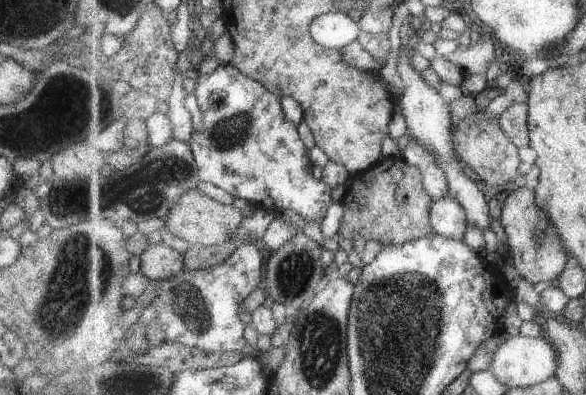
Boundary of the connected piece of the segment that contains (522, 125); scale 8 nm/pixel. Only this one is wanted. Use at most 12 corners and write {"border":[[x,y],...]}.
{"border":[[511,104],[500,117],[514,146],[530,148],[528,106]]}

